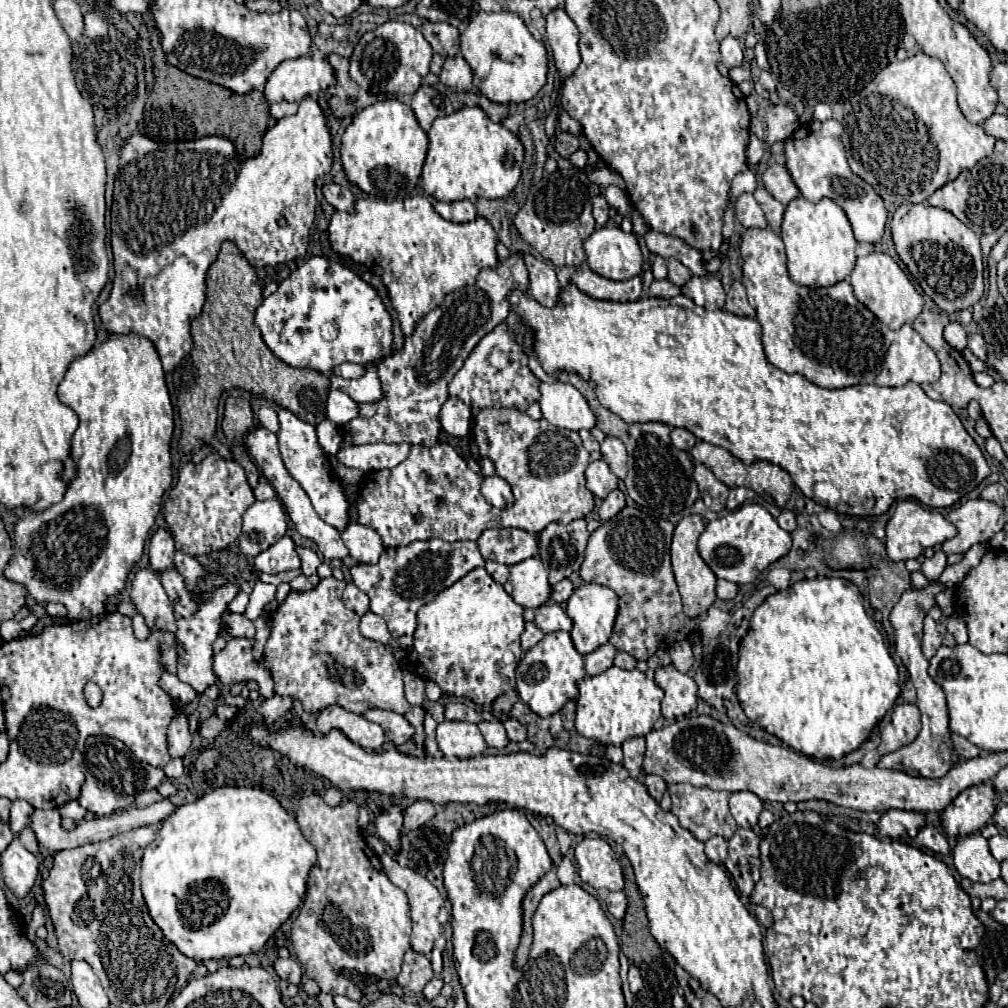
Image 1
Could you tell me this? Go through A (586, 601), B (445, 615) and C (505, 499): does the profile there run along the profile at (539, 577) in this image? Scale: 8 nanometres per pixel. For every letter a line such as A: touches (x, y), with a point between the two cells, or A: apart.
A: apart
B: touches (516, 602)
C: apart

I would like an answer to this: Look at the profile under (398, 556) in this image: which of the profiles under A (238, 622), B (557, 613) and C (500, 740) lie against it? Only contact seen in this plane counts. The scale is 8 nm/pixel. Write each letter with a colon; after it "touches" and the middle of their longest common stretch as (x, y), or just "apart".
A: apart
B: apart
C: apart

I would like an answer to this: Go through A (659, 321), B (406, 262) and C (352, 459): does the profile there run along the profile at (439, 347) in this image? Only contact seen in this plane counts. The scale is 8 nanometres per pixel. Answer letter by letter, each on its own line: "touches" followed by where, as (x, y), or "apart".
A: touches (511, 293)
B: touches (452, 292)
C: touches (378, 442)

